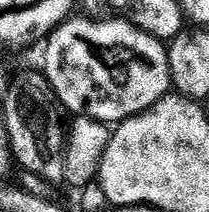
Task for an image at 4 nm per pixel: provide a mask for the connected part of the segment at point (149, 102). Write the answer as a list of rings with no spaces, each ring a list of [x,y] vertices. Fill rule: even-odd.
[[[86,16],[90,18],[71,17],[62,23],[53,34],[45,39],[46,45],[46,67],[44,73],[46,79],[52,84],[52,88],[56,92],[59,102],[67,111],[71,110],[71,115],[81,116],[83,118],[94,118],[98,122],[107,124],[117,124],[123,122],[125,118],[132,118],[136,114],[143,114],[148,108],[152,108],[163,96],[171,93],[172,83],[170,76],[170,55],[167,47],[164,45],[163,39],[153,38],[148,32],[144,32],[140,27],[134,25],[133,22],[122,16],[110,16],[107,22],[97,22],[94,16]]]

